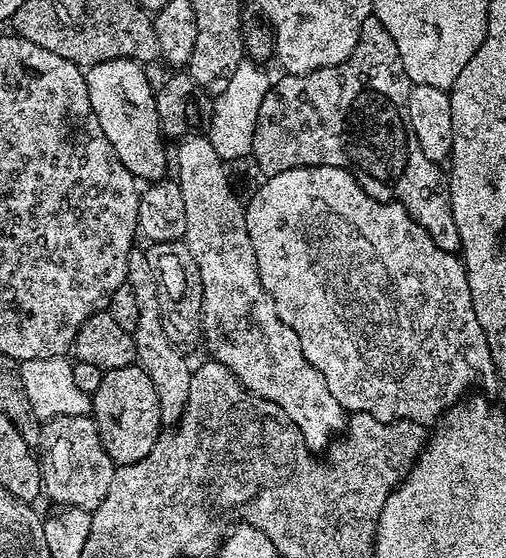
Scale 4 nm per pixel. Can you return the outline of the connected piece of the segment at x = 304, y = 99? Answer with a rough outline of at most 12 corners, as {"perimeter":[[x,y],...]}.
{"perimeter":[[371,16],[352,56],[275,81],[262,176],[346,170],[460,247],[450,179],[420,152],[412,83]]}

